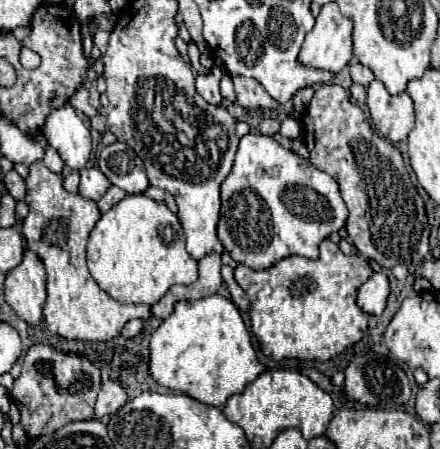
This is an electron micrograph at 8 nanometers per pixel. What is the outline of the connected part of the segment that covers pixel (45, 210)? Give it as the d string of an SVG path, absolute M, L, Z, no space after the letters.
M42 161L30 165L24 201L28 201L30 207L28 217L22 221L24 241L26 247L44 263L47 275L44 319L54 335L84 341L110 341L130 319L150 319L148 305L118 303L108 297L108 293L104 293L88 273L86 243L90 231L100 219L100 211L94 201L84 199L78 193L68 193L62 187L62 175L52 173Z

